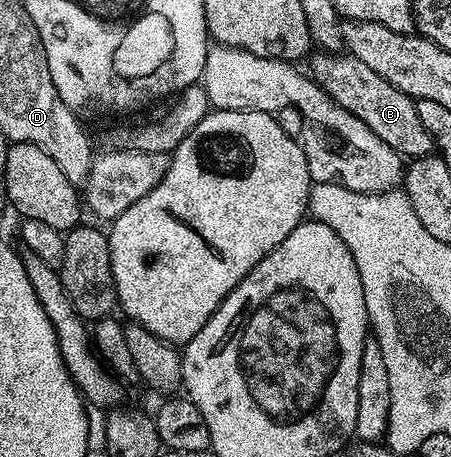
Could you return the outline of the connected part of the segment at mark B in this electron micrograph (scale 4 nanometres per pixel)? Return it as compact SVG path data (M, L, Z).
M319 51L313 53L311 58L308 67L311 77L342 109L364 121L378 138L384 139L400 156L411 160L429 156L435 151L434 140L420 120L417 101L397 90L386 78L381 78L376 70L369 69L364 62L349 54Z

